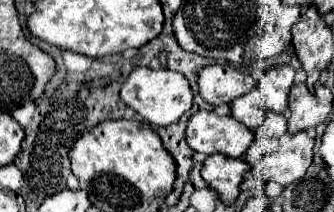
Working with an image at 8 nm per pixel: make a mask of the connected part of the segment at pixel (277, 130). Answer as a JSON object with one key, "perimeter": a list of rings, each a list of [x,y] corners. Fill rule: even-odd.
{"perimeter":[[[268,113],[264,115],[264,123],[254,131],[254,140],[244,155],[247,163],[254,169],[260,169],[260,181],[276,181],[282,187],[298,181],[304,177],[306,169],[312,165],[312,147],[314,139],[310,139],[304,131],[302,133],[288,133],[286,129],[286,117],[280,113]]]}

